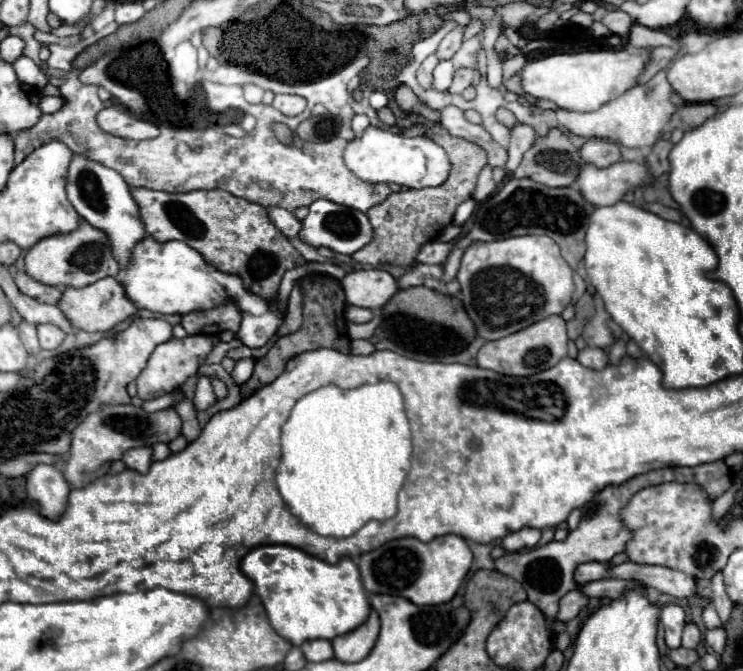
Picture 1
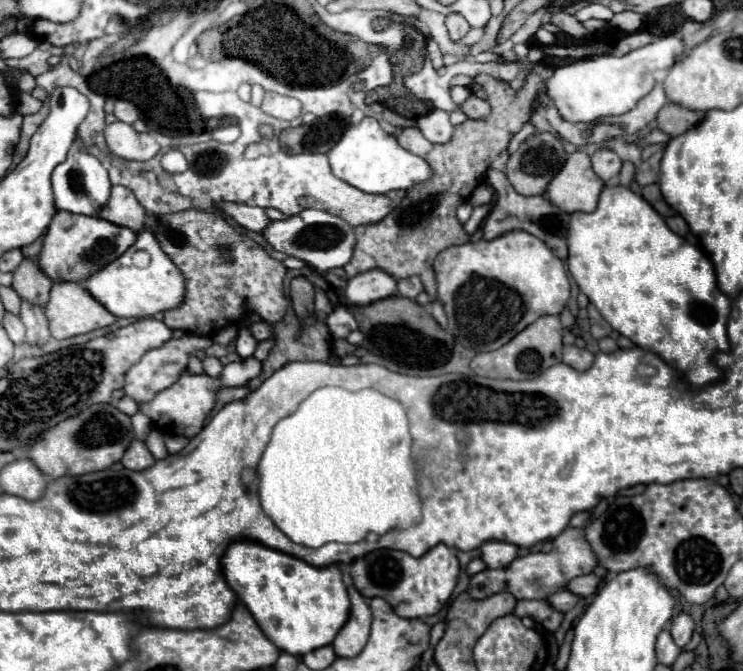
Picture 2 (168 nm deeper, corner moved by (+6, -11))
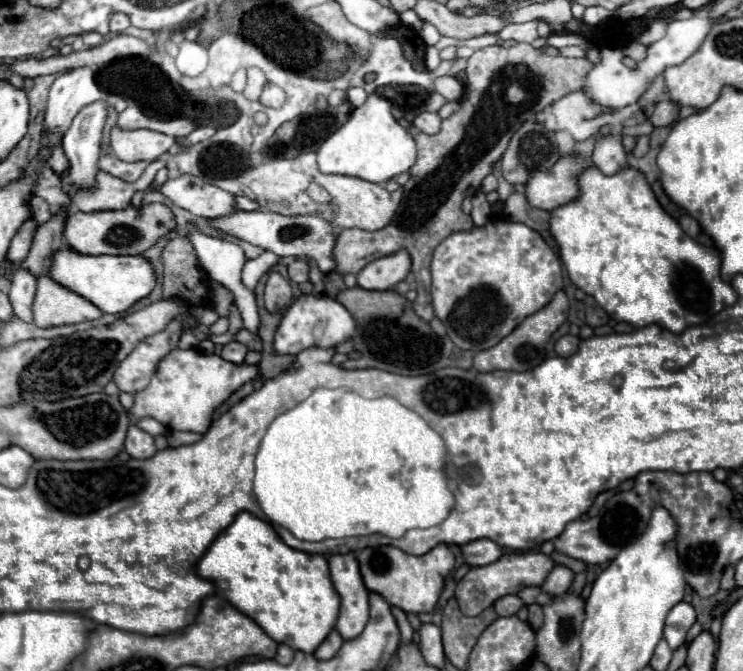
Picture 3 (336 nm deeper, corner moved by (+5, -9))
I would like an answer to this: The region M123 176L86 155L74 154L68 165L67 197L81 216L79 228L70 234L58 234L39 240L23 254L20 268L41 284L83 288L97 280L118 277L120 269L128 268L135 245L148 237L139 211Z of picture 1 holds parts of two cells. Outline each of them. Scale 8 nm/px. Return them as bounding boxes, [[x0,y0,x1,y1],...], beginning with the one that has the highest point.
[[67,154,148,269],[20,219,120,288]]

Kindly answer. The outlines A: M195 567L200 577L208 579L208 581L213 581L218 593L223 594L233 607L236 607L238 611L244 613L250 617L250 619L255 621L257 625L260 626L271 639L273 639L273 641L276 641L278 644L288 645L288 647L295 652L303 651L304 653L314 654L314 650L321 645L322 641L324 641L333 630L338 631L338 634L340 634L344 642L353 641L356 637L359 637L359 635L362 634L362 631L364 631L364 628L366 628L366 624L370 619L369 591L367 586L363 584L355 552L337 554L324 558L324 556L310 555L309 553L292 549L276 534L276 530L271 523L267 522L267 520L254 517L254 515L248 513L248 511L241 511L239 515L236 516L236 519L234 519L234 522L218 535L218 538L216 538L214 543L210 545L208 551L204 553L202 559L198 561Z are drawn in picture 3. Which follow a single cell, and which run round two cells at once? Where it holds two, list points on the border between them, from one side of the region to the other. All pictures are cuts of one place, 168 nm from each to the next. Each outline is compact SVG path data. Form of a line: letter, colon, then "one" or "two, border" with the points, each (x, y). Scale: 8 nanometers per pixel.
A: two, border (327, 558), (330, 578), (340, 600), (337, 621), (334, 625), (335, 629)

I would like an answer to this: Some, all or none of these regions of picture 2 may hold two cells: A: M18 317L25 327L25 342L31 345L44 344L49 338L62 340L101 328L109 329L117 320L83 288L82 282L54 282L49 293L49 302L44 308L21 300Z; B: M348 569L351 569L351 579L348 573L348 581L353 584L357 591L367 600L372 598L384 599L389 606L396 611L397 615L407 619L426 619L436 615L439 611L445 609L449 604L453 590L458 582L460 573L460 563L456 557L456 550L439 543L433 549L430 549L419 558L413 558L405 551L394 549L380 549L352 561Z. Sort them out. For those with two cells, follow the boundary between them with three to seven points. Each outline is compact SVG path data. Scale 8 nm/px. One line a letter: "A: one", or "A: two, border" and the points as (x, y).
A: two, border (43, 308), (42, 311), (51, 337)
B: one

